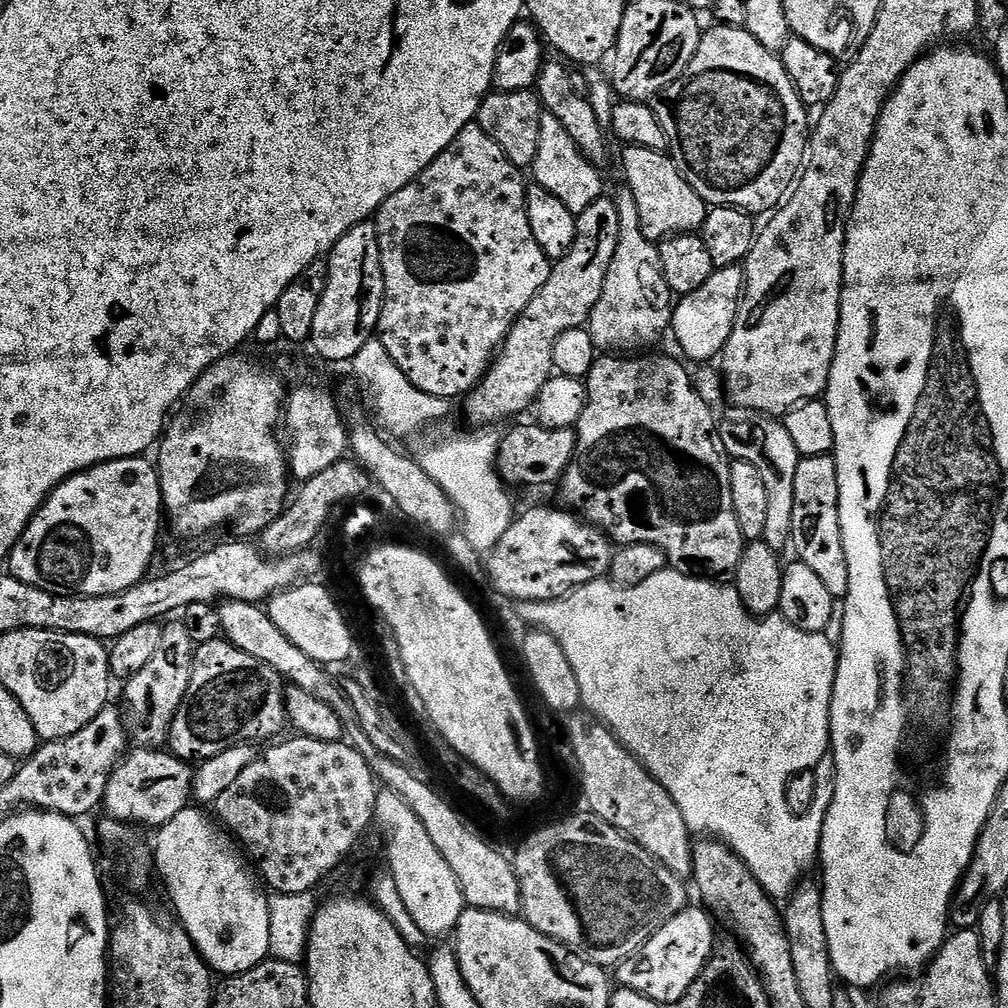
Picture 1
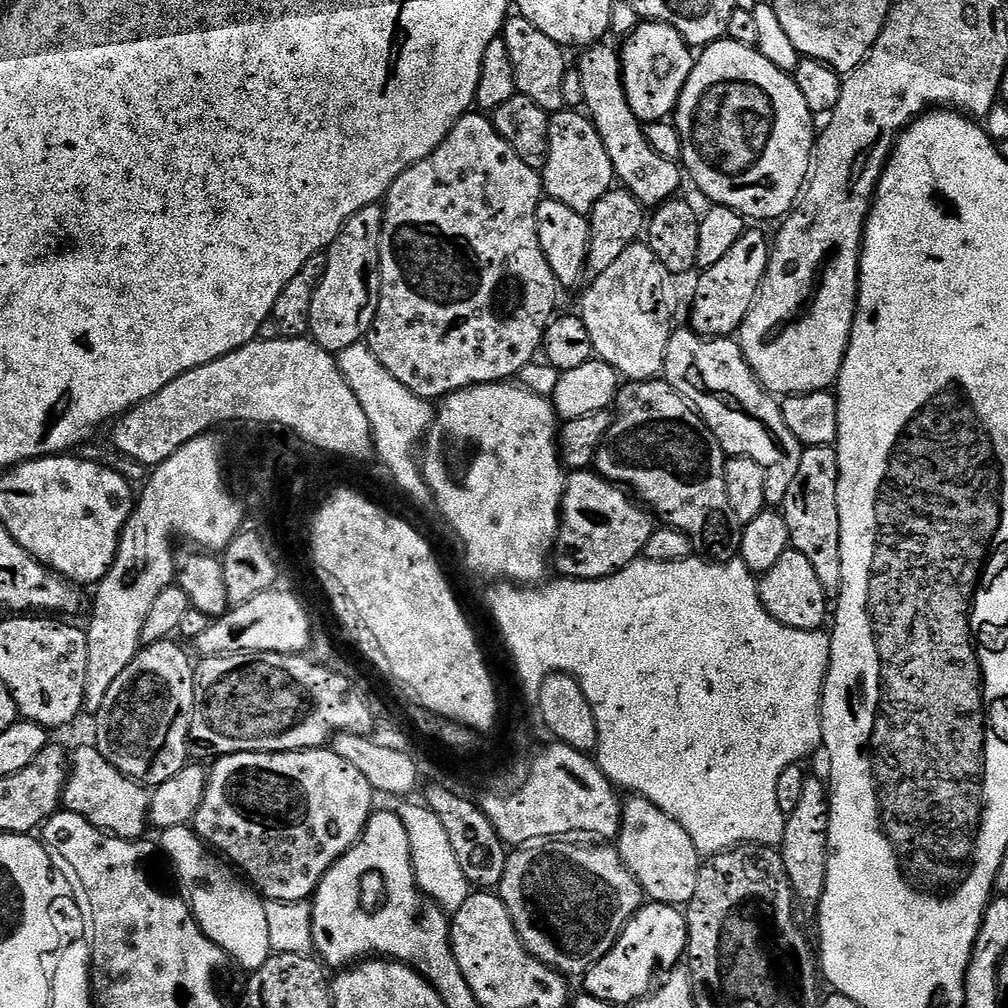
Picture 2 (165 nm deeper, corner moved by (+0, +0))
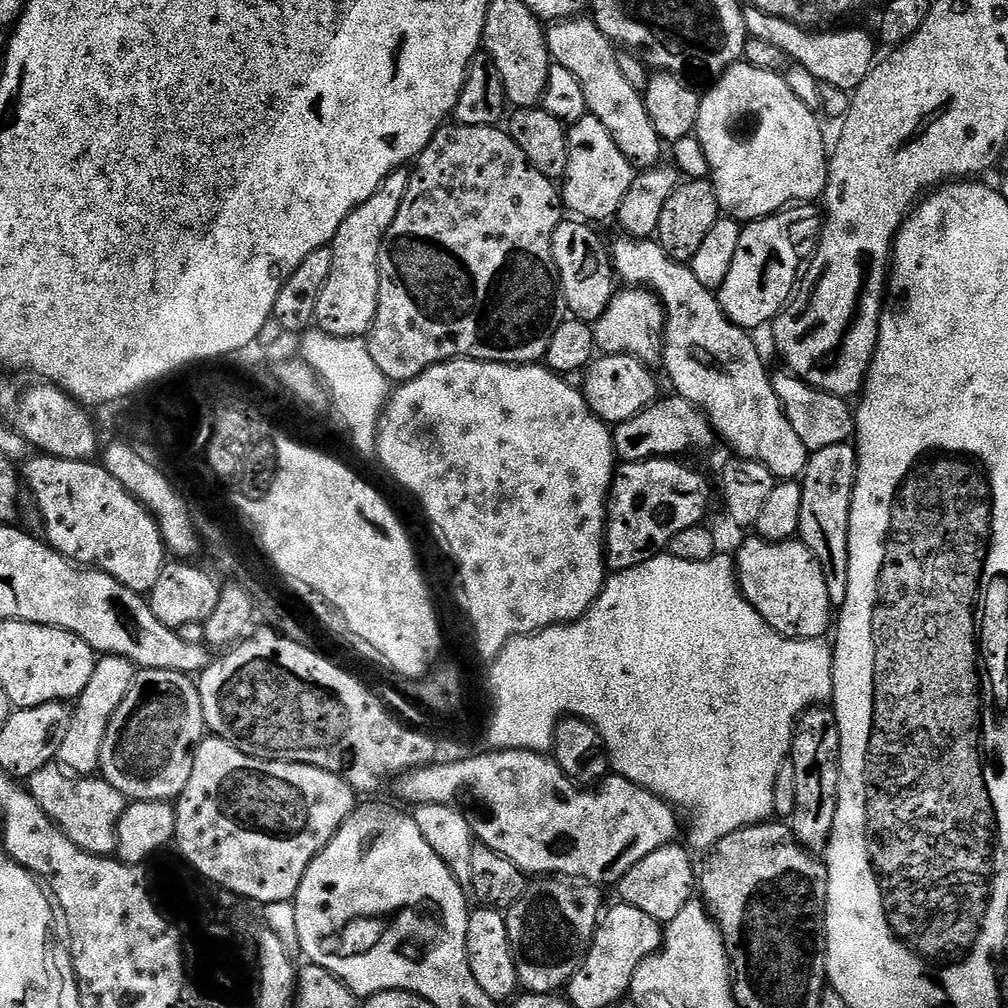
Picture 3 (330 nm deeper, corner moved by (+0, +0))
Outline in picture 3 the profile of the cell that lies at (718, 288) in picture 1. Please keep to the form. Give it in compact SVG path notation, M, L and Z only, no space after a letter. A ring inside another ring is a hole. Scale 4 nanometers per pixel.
M804 202L799 206L789 206L772 216L764 216L760 220L745 223L740 229L738 251L734 253L734 262L730 262L730 270L726 274L726 282L722 282L718 289L718 299L726 318L740 328L753 330L771 325L776 317L784 311L788 301L792 299L798 281L802 276L800 263L807 261L815 252L820 242L822 227L822 212L815 203Z

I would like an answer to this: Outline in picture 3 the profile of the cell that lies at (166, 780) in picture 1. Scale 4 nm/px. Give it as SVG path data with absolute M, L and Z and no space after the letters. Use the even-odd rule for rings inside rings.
M53 762L30 774L26 787L34 802L42 806L42 810L64 831L66 838L74 842L74 846L95 856L112 856L115 853L116 826L124 813L126 798L114 790L108 780L96 774L66 774L59 763Z

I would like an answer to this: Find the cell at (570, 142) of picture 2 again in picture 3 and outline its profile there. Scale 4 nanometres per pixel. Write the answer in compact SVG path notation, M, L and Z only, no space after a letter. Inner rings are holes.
M583 116L568 128L568 161L562 178L562 204L573 217L585 222L608 220L620 211L622 198L630 190L637 169L618 150L618 142L610 136L610 130L593 116Z

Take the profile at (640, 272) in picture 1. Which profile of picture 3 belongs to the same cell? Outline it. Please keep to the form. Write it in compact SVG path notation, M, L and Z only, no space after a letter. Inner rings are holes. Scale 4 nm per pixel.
M630 286L613 295L593 332L596 347L605 355L631 355L647 364L654 364L663 353L664 321L666 313L656 294L642 286Z

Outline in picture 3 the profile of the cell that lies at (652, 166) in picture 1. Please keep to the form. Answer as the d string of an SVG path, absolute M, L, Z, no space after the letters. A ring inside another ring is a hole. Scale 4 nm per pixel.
M569 18L553 23L547 29L548 53L555 63L566 66L578 82L582 82L582 94L586 94L588 115L598 118L614 142L618 142L618 150L626 154L626 158L637 169L655 168L661 163L660 147L662 141L658 130L654 130L654 122L650 122L650 114L646 110L646 102L639 87L632 85L630 77L624 73L620 60L616 57L617 45L602 34L595 19Z

